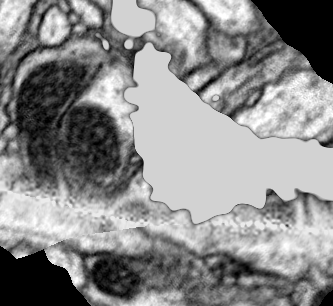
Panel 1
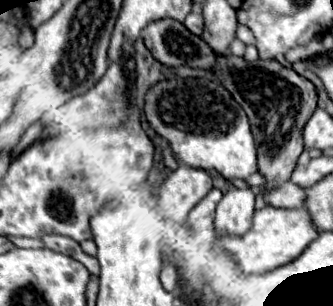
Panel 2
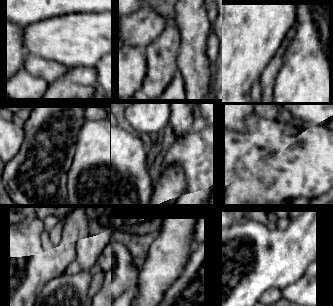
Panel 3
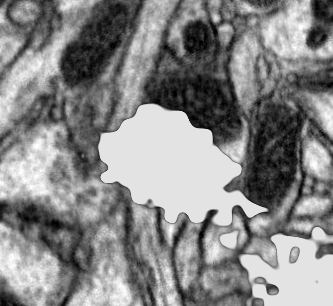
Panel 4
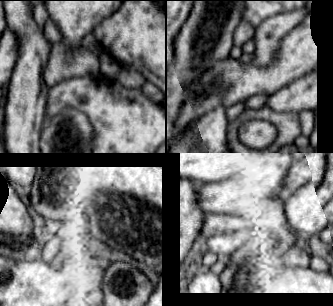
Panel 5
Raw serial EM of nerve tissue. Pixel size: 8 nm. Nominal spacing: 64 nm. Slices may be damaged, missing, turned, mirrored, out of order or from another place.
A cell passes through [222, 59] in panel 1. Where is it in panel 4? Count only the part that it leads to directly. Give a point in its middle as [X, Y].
[220, 282]

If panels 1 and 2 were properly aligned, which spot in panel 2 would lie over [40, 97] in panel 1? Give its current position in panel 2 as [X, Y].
[269, 95]

